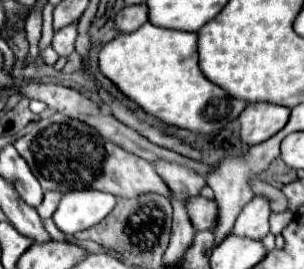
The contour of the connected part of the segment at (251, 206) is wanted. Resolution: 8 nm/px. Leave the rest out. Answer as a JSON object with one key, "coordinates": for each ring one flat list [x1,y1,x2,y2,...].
{"coordinates":[[254,197,238,215,232,233,238,237,246,237,246,239,254,239,254,241,262,241,268,233,268,201,266,197]]}

